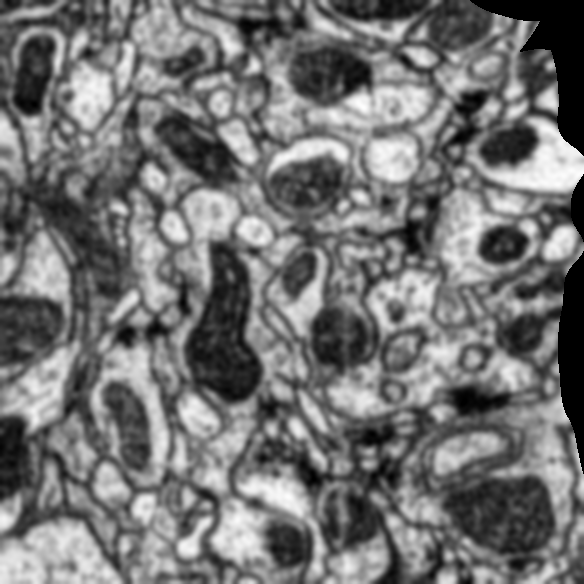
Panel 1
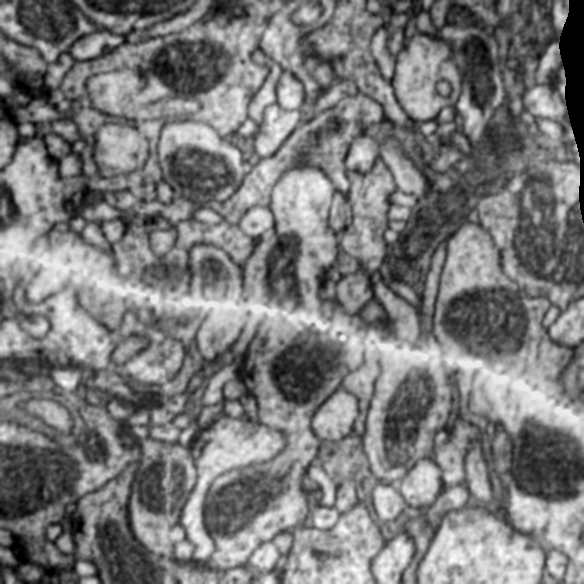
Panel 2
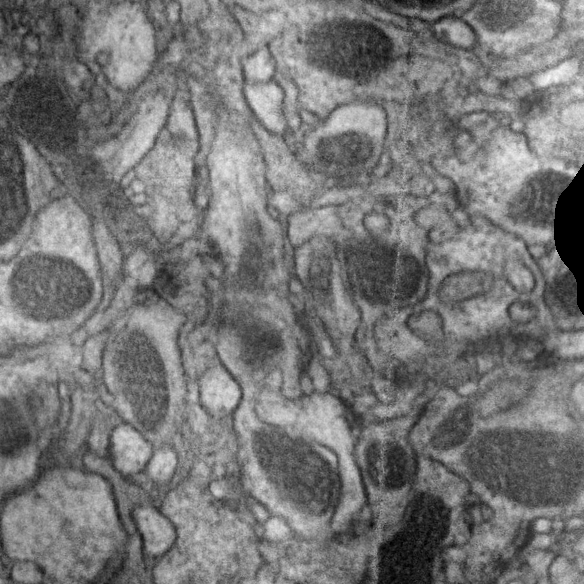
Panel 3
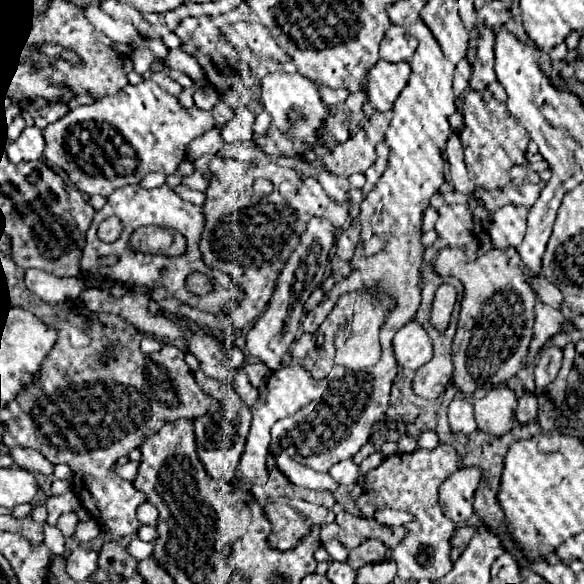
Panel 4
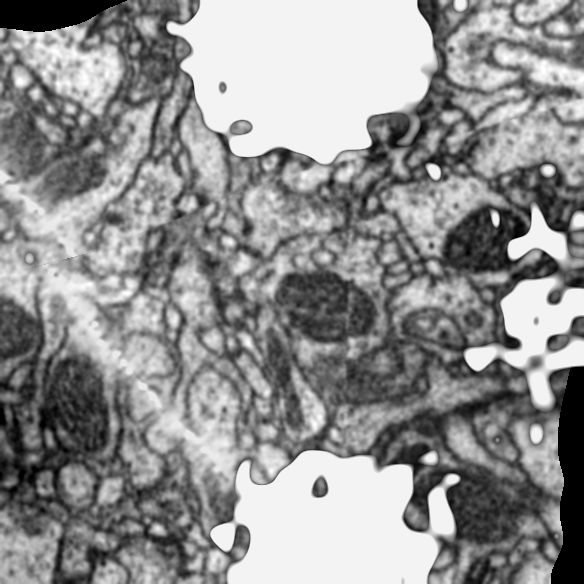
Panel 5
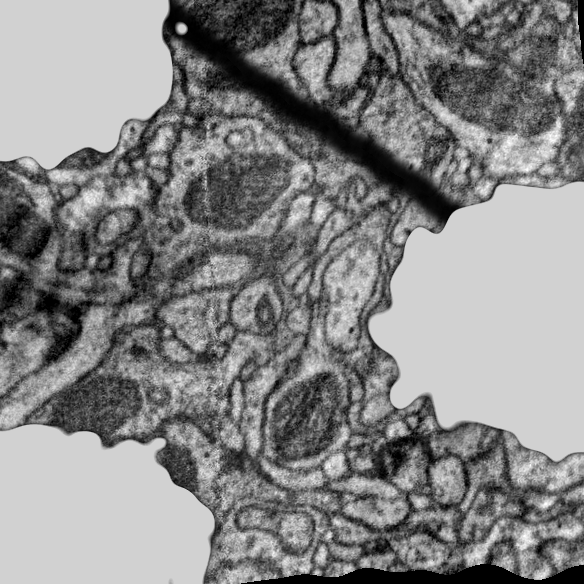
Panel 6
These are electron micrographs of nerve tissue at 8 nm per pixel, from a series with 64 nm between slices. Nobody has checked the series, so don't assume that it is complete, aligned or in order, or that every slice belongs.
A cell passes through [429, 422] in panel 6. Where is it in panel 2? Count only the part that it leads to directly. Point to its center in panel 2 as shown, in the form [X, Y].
[347, 497]

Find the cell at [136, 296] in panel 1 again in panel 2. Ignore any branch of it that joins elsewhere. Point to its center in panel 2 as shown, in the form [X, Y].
[407, 324]

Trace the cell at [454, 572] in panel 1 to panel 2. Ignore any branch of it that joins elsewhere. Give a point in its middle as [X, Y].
[65, 542]

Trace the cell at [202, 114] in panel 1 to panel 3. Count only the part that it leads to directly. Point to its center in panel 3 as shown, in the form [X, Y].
[193, 65]

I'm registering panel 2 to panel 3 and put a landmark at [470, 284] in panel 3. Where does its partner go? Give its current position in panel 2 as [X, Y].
[90, 298]

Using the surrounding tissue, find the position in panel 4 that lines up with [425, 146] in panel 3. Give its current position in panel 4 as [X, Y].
[221, 109]

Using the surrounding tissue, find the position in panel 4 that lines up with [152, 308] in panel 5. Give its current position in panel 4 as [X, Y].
[448, 214]

